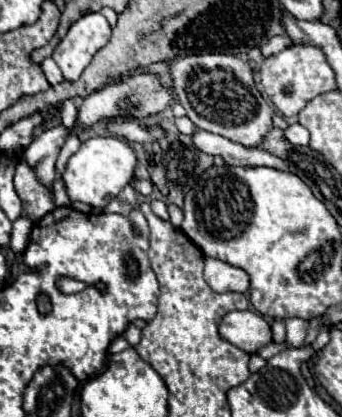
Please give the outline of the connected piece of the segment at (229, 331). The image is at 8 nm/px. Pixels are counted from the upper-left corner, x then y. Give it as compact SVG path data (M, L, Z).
M229 311L219 323L219 335L245 353L271 343L269 323L255 311Z

